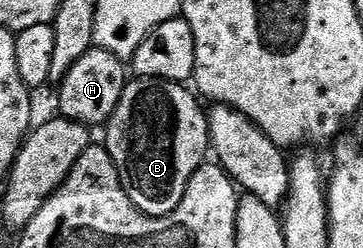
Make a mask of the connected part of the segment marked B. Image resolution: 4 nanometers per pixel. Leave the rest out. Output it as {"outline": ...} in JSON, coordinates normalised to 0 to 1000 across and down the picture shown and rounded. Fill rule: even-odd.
{"outline":[[[369,315],[347,331],[344,367],[287,516],[284,589],[328,698],[336,762],[391,859],[416,875],[449,875],[488,839],[493,810],[504,810],[504,778],[526,714],[567,653],[581,609],[567,452],[559,431],[554,448],[543,419],[545,387],[529,363],[521,371],[521,359],[493,335],[463,335],[457,319]]]}

